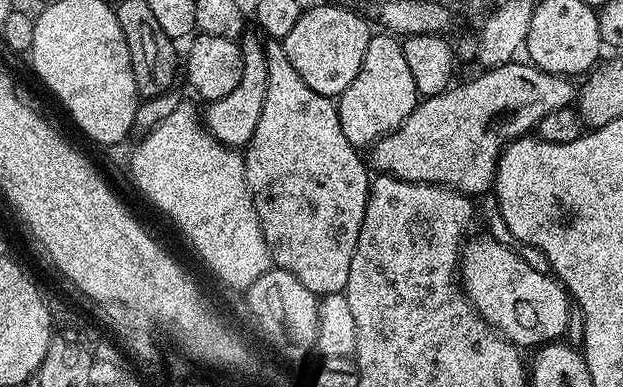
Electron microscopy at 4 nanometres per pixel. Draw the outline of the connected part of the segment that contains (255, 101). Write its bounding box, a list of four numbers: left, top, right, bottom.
[202,30,270,149]

